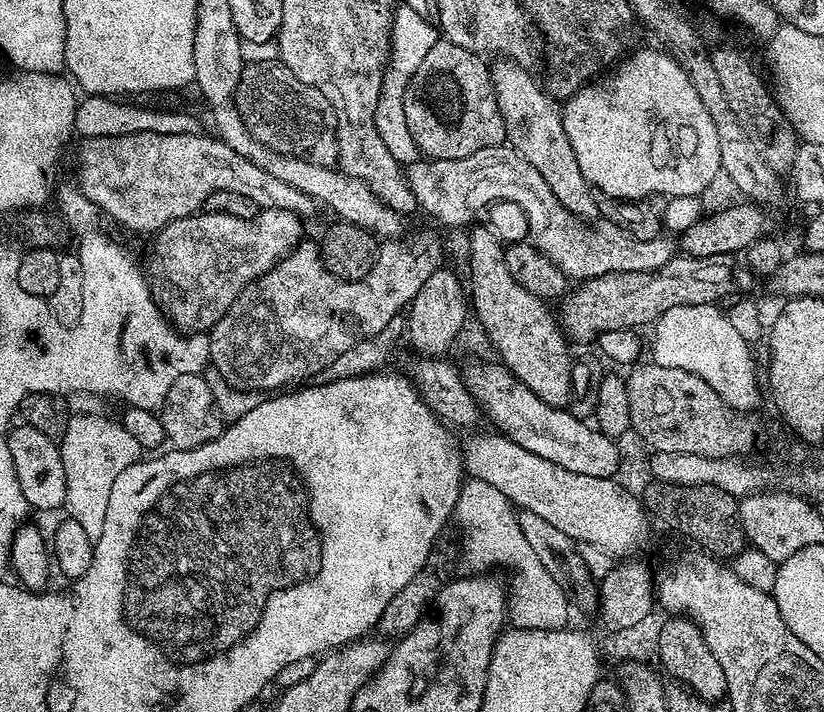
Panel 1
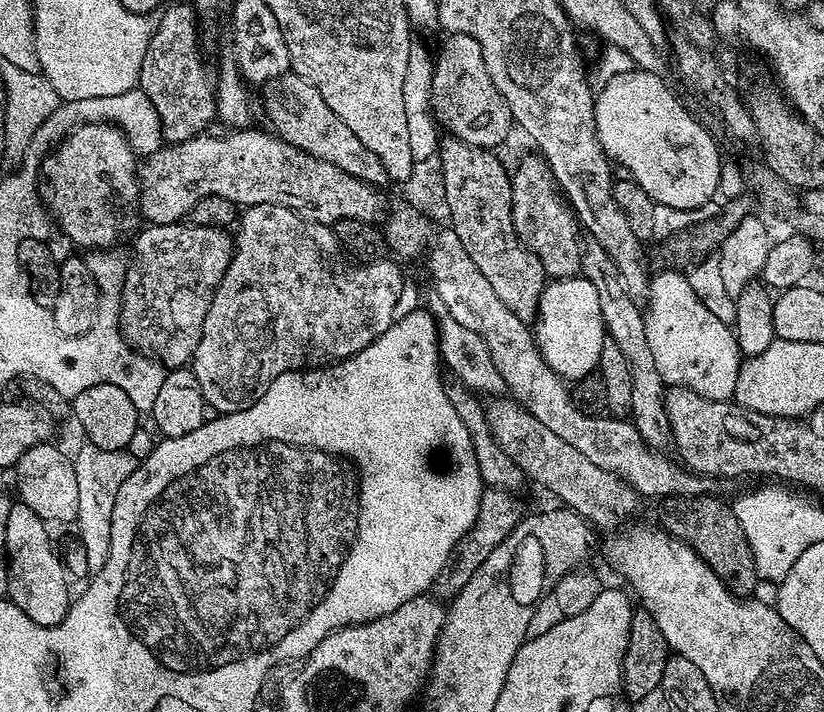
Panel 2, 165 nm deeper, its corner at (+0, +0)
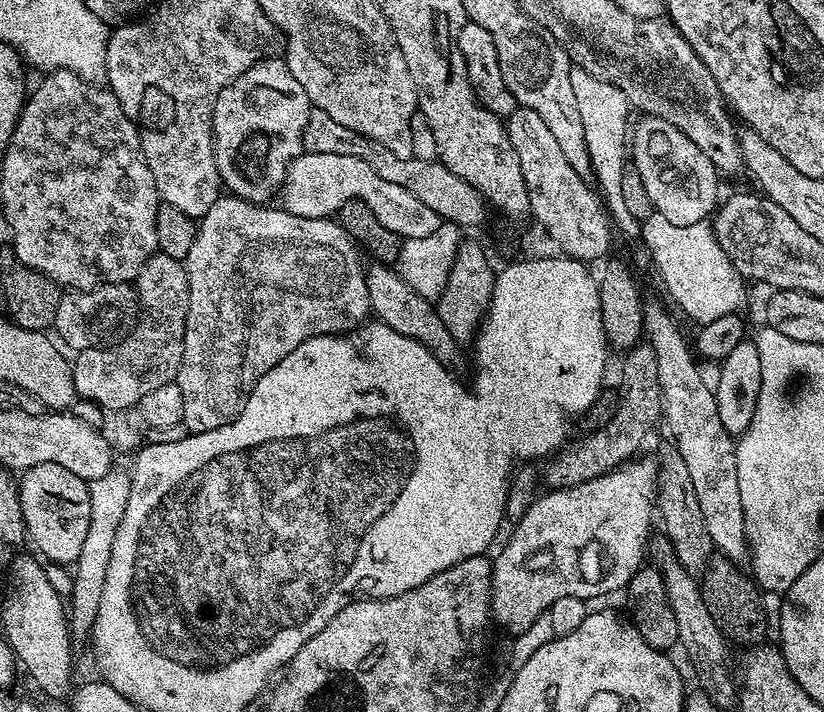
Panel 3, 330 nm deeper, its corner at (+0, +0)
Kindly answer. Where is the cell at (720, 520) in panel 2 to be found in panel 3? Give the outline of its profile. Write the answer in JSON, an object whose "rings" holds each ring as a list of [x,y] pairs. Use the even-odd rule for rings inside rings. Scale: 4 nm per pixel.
{"rings":[[[717,555],[709,560],[699,586],[702,598],[725,640],[733,645],[744,644],[743,646],[759,646],[765,643],[767,636],[764,635],[768,632],[768,624],[764,621],[764,608],[760,605],[762,592],[756,581],[741,565]]]}

